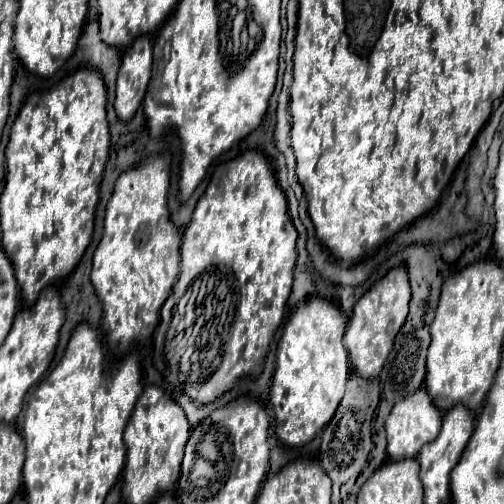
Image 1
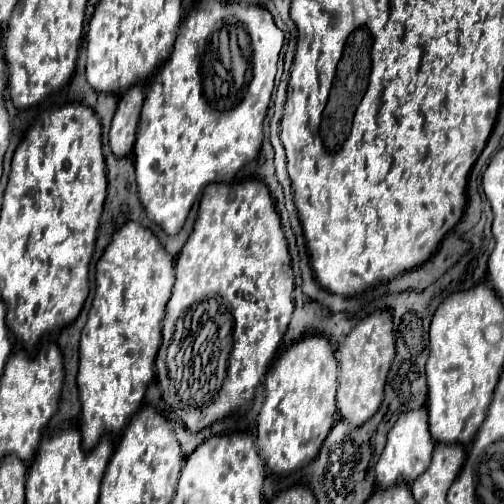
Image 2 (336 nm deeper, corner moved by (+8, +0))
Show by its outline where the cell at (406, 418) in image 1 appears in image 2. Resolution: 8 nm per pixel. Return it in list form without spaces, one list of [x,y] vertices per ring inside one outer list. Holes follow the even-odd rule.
[[[422,407],[422,409],[406,411],[404,415],[400,415],[400,419],[394,423],[392,431],[388,433],[386,447],[384,447],[384,451],[378,459],[378,465],[376,465],[376,479],[378,479],[380,487],[390,487],[398,479],[402,479],[406,483],[412,483],[430,465],[432,451],[434,451],[434,441],[432,441],[430,431],[428,431],[426,409]]]

